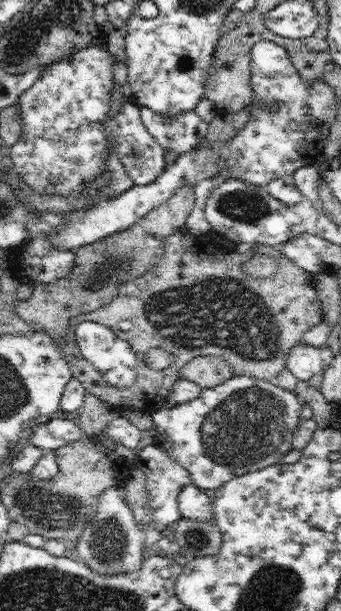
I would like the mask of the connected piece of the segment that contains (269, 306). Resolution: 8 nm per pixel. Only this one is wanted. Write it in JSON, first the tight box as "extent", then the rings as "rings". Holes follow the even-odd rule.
{"extent":[65,231,322,414],"rings":[[[178,231],[168,236],[162,260],[156,263],[152,270],[142,276],[133,278],[118,288],[114,300],[88,314],[78,315],[70,320],[74,332],[78,323],[94,321],[110,328],[116,336],[127,340],[137,358],[136,380],[130,386],[116,386],[103,380],[99,370],[83,357],[78,346],[70,345],[65,350],[66,360],[73,378],[77,378],[88,393],[118,409],[134,409],[152,414],[158,409],[164,409],[168,394],[177,381],[178,370],[188,364],[196,356],[221,356],[230,363],[233,374],[251,376],[268,382],[276,382],[278,373],[284,370],[288,352],[302,341],[302,336],[314,326],[321,324],[322,303],[314,289],[313,273],[300,268],[287,256],[281,253],[280,246],[257,245],[254,252],[222,254],[222,250],[214,250],[212,244],[204,246],[192,239],[186,231]],[[267,253],[276,260],[276,273],[272,276],[252,276],[252,260],[254,255]],[[150,348],[166,350],[174,356],[174,362],[168,368],[155,370],[146,364],[144,356]]]}

